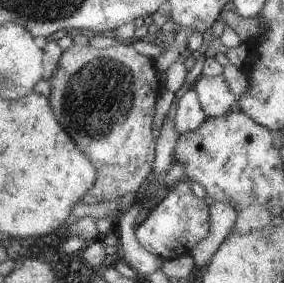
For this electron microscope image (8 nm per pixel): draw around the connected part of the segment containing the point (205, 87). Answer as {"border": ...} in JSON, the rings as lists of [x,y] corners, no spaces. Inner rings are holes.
{"border":[[[223,74],[218,76],[201,75],[191,87],[197,94],[199,103],[208,118],[218,118],[229,113],[236,105]]]}

